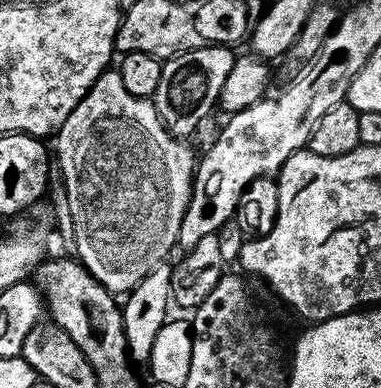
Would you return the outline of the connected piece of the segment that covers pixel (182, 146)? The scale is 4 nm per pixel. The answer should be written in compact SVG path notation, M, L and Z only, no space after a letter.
M107 69L91 85L91 89L71 109L67 121L55 132L57 139L57 155L55 151L55 167L61 170L61 183L65 186L65 207L69 210L69 223L73 226L73 247L77 250L76 258L82 267L89 272L89 276L100 283L106 291L114 296L121 297L126 293L136 289L139 281L147 277L150 271L158 266L160 259L165 259L169 255L172 247L178 246L177 234L181 228L181 215L185 212L185 207L189 203L189 193L191 190L191 180L195 170L195 155L189 152L188 142L169 134L164 123L157 118L157 111L153 108L153 100L149 97L132 95L127 93L127 89L121 80L121 72L117 69Z

